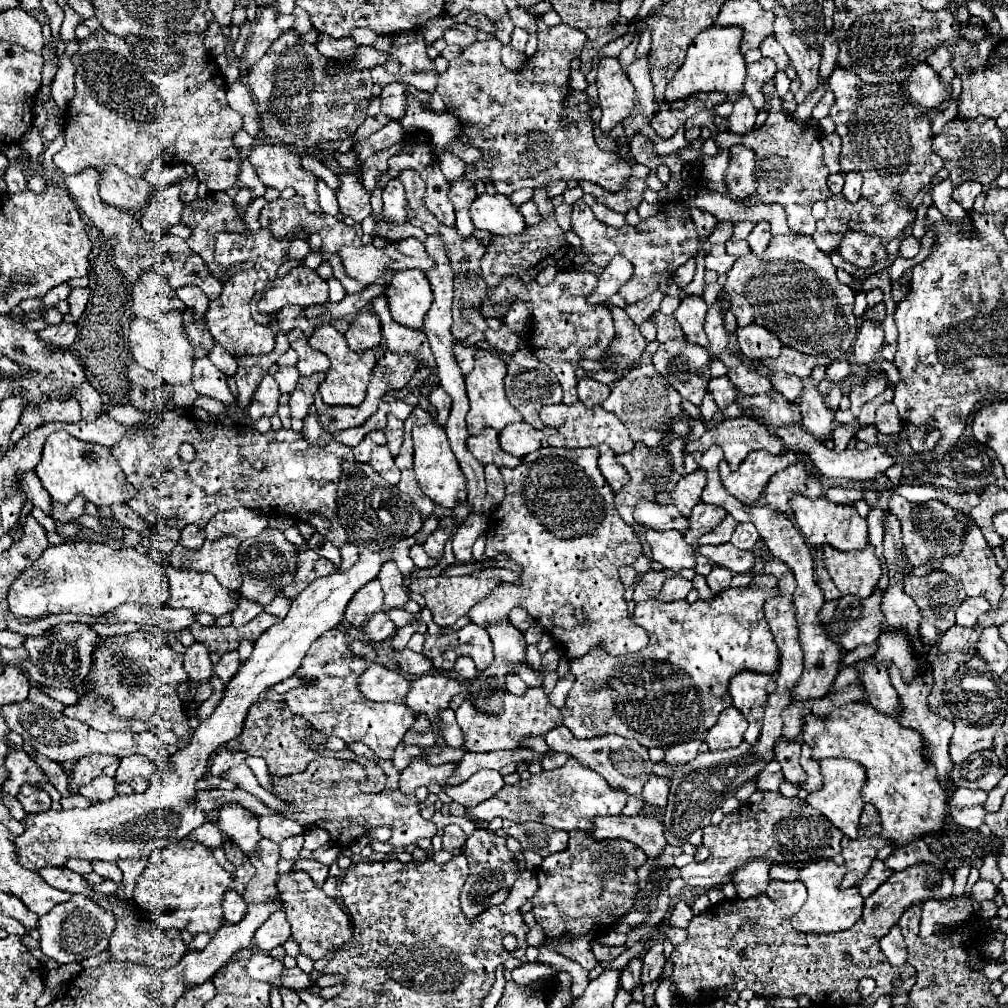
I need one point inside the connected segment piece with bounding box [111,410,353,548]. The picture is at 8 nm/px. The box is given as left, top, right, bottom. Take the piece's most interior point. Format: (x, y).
(277, 473)

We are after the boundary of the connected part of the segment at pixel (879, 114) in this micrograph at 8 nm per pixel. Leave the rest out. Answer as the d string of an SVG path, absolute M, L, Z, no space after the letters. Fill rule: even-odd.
M835 66L829 88L835 94L831 118L843 140L841 170L859 170L863 174L863 196L875 204L895 198L895 192L913 200L943 168L943 160L931 150L929 118L907 98L897 82L869 84L855 72Z

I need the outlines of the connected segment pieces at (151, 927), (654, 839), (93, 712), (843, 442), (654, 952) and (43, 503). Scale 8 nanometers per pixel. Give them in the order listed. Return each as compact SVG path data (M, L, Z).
M91 898L91 900L103 910L115 914L115 930L109 938L111 962L131 962L131 964L141 964L151 968L171 968L189 950L189 946L181 940L179 930L163 930L157 922L151 922L151 918L143 918L143 914L135 912L133 908L125 908L123 904L113 904L107 898Z
M639 814L639 816L597 816L593 828L585 830L597 840L605 838L623 838L643 848L647 858L659 858L665 846L663 824L657 814Z
M95 690L85 692L77 704L73 706L65 706L63 714L69 718L77 718L81 722L85 722L87 726L99 730L99 732L145 732L149 730L147 722L139 722L139 720L121 720L113 714L111 704L103 698L97 696Z
M857 421L851 424L839 424L832 433L833 441L835 441L835 450L837 452L844 451L848 442L854 437L860 427Z
M653 942L653 946L643 954L643 974L641 974L641 982L649 984L649 982L657 982L661 972L665 966L665 956L663 956L663 944L661 942Z
M27 474L27 500L33 502L33 506L39 506L43 512L51 512L51 496L41 486L37 474Z

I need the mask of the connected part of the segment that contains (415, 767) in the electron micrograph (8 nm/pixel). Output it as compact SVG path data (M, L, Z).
M415 758L405 770L401 770L399 778L399 790L403 794L413 794L419 786L427 786L429 782L445 784L445 780L455 772L457 764L455 762L440 766L429 766L423 758Z

